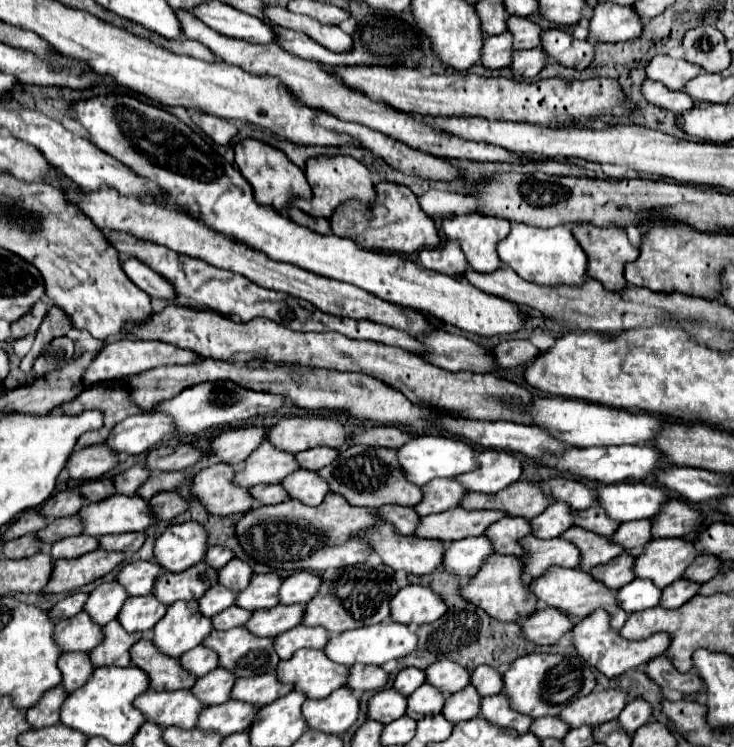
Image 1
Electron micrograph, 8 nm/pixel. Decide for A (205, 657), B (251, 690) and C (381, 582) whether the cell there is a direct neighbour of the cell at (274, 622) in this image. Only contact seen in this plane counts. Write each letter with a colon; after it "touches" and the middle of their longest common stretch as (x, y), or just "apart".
A: apart
B: apart
C: touches (302, 614)

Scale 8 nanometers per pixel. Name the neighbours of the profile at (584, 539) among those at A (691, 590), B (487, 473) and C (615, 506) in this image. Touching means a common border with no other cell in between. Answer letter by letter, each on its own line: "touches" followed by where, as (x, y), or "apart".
A: apart
B: apart
C: apart

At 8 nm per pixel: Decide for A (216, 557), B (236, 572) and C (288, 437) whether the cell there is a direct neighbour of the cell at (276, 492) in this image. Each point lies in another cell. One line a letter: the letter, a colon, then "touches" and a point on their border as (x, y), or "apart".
A: apart
B: apart
C: apart

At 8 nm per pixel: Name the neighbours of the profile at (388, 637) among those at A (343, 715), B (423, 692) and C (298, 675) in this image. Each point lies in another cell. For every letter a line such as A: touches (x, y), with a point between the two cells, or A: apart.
A: apart
B: apart
C: touches (333, 660)

